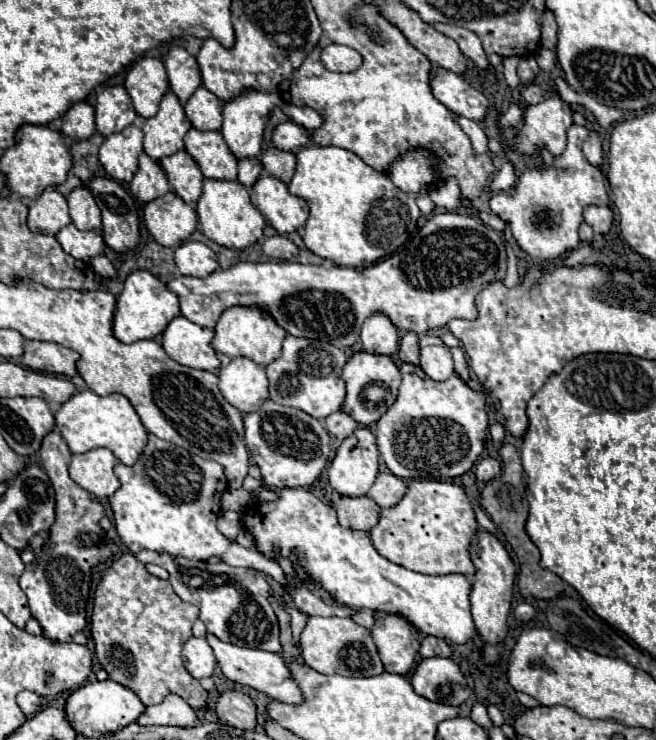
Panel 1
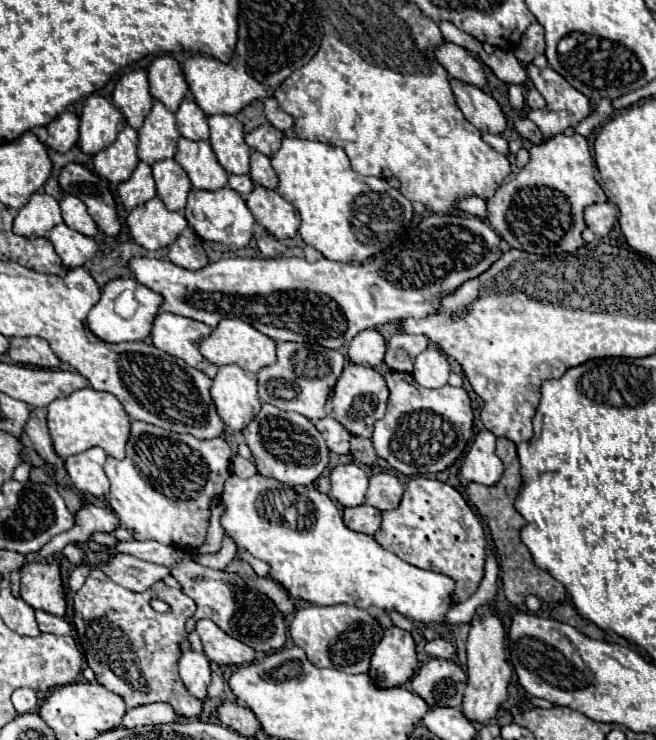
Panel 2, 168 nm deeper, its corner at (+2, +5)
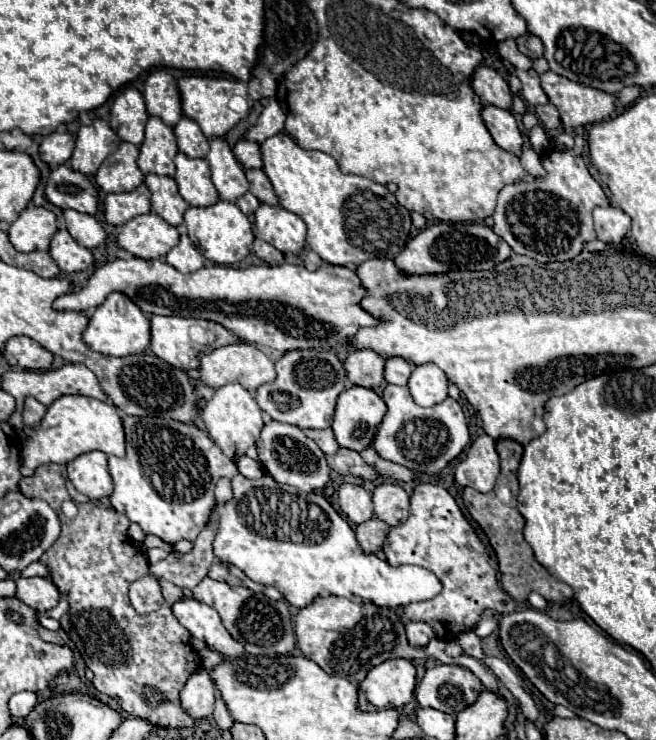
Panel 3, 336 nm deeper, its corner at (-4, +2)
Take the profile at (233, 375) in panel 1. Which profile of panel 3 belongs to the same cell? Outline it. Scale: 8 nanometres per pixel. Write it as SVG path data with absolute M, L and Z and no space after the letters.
M222 385L222 389L218 389L214 397L208 401L208 405L204 407L202 421L212 441L224 451L224 455L228 455L234 461L242 457L248 451L248 447L256 443L260 429L264 425L262 409L258 409L254 393L250 393L248 389L242 389L242 385Z

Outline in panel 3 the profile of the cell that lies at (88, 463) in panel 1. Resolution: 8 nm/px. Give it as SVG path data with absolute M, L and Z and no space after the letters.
M90 451L68 463L68 477L74 487L90 499L102 499L112 493L108 457L102 451Z

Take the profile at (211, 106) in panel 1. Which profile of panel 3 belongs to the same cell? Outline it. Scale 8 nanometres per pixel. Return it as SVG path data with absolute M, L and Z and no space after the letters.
M182 117L178 121L178 125L174 127L176 133L176 141L178 141L178 149L182 153L186 153L188 157L206 157L208 153L208 139L204 137L200 125L190 119L190 117Z

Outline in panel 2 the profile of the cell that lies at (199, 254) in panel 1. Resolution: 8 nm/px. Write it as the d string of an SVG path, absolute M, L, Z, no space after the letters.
M178 236L174 244L168 248L168 258L172 264L186 268L186 270L200 270L208 264L208 258L202 248L202 240L192 236Z

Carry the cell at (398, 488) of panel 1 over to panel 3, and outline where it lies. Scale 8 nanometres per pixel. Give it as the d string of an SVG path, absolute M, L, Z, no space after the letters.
M382 483L374 489L374 515L388 525L402 523L410 513L410 497L398 483Z

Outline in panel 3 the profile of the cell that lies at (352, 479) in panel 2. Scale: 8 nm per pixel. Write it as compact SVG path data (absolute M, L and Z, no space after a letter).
M342 483L340 491L340 509L352 523L362 523L372 517L372 499L368 489L362 485L352 485L352 483Z

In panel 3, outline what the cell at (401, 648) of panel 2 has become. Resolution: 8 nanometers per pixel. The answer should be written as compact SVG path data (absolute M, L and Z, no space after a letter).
M390 659L370 669L360 683L360 709L378 711L404 707L416 687L416 667L406 659Z

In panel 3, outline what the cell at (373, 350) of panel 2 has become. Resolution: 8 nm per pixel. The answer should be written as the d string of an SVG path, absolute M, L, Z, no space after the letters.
M352 349L344 361L350 383L378 389L384 379L384 363L386 359L374 349Z

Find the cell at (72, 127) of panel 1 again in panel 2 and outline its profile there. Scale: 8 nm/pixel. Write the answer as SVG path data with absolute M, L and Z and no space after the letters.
M60 114L56 120L52 120L46 130L48 130L48 140L46 146L56 152L68 152L72 146L76 146L76 126L78 118L74 114Z

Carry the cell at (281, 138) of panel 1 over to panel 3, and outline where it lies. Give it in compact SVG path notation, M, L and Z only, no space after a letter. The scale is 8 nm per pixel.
M242 139L234 145L234 155L244 169L260 169L262 167L262 145L258 141Z

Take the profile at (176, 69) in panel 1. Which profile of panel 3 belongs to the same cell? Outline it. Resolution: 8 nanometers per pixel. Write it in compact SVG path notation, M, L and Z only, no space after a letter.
M156 69L154 73L150 73L144 87L144 99L148 113L160 117L166 125L174 127L180 121L182 117L180 91L176 79L168 71Z

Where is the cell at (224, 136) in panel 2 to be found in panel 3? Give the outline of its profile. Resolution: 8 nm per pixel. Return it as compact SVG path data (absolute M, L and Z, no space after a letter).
M214 137L210 141L210 153L206 155L206 159L210 163L212 181L220 193L220 199L236 201L248 191L244 167L234 157L226 137Z

